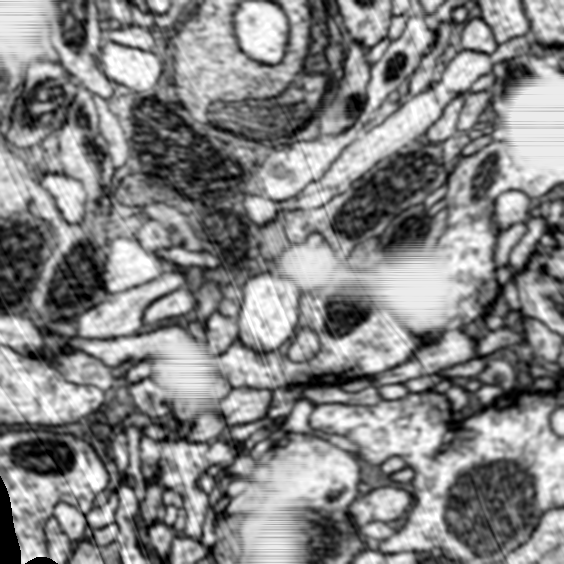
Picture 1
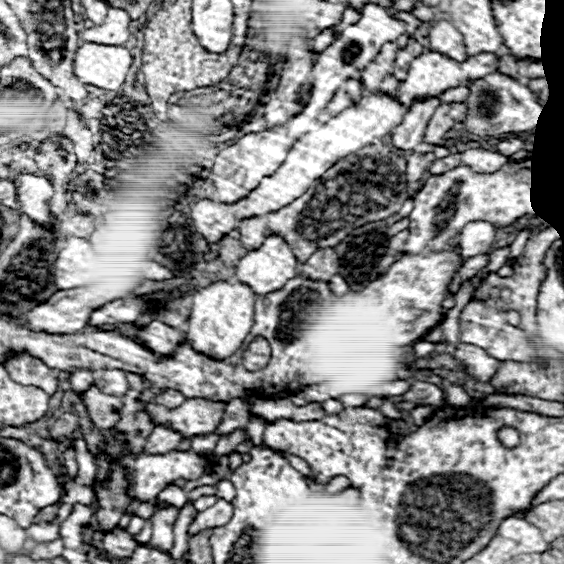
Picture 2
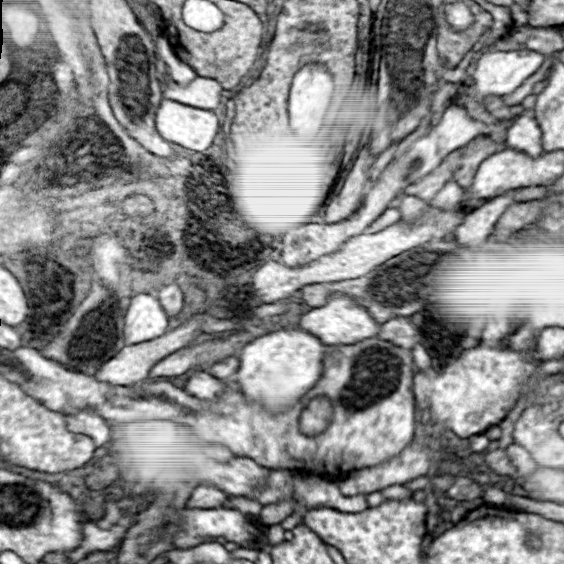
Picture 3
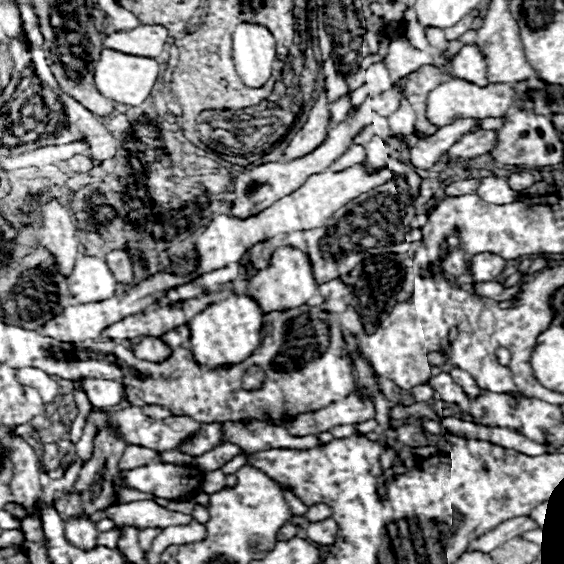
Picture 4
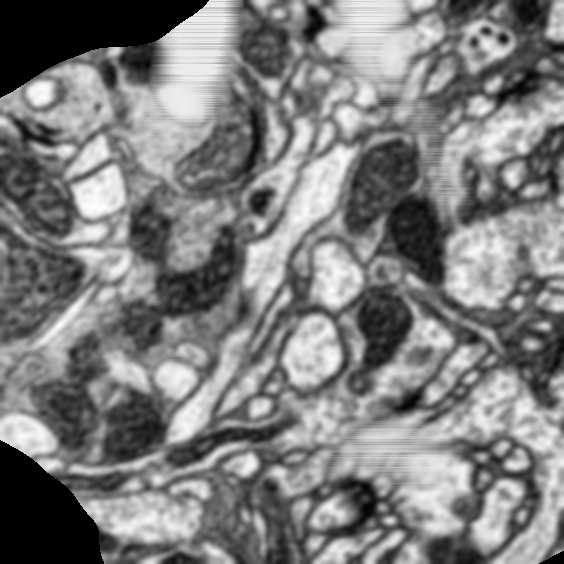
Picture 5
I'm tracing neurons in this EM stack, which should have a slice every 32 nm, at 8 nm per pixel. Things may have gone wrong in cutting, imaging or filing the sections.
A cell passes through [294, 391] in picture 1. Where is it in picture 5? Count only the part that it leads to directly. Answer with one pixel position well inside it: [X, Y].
[342, 468]

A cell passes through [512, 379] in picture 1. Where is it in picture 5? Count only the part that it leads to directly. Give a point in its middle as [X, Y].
[535, 343]

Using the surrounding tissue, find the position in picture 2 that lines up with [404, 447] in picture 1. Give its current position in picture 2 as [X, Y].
[349, 467]

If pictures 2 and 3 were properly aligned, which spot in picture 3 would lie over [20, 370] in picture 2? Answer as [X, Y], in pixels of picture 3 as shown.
[76, 420]

